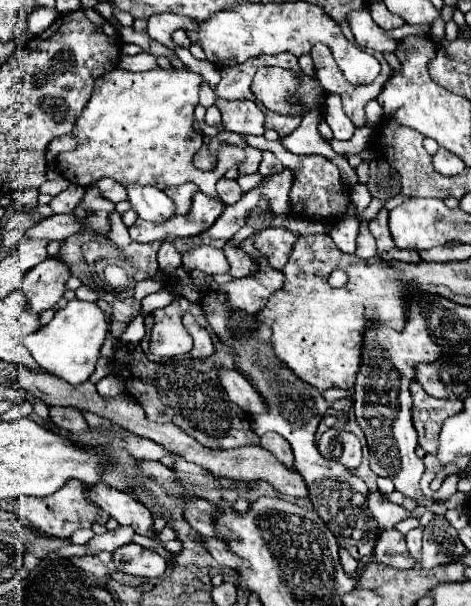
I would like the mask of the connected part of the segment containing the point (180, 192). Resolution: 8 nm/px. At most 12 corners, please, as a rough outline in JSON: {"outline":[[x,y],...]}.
{"outline":[[196,184],[170,186],[164,190],[176,204],[178,214],[190,210],[198,192]]}

